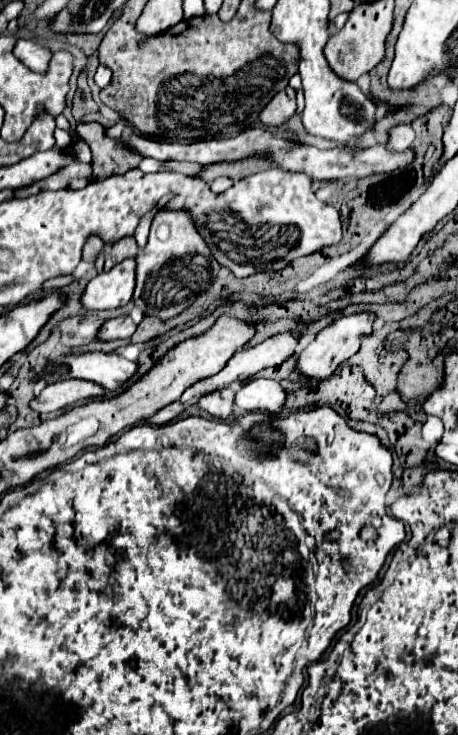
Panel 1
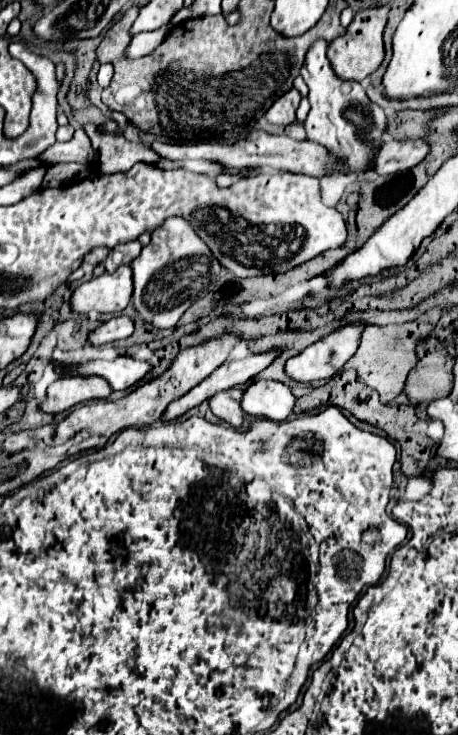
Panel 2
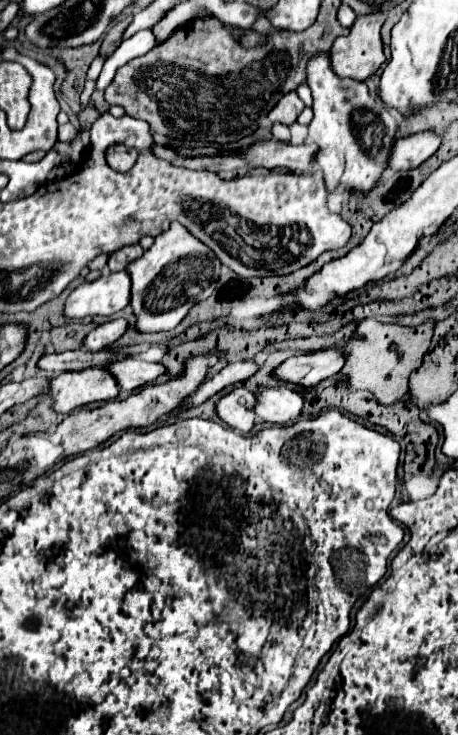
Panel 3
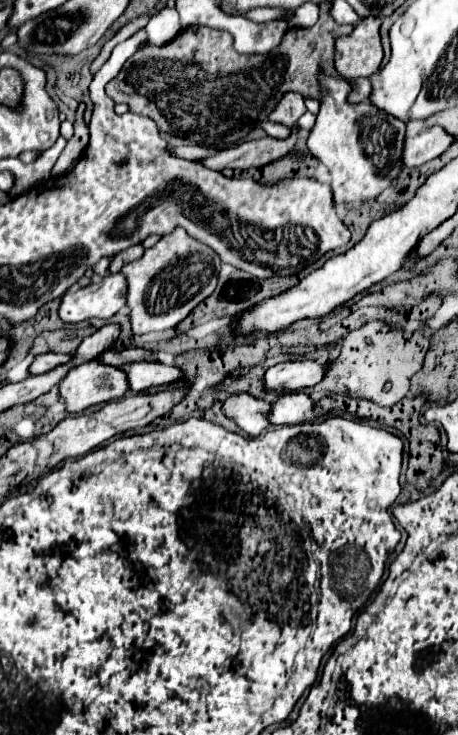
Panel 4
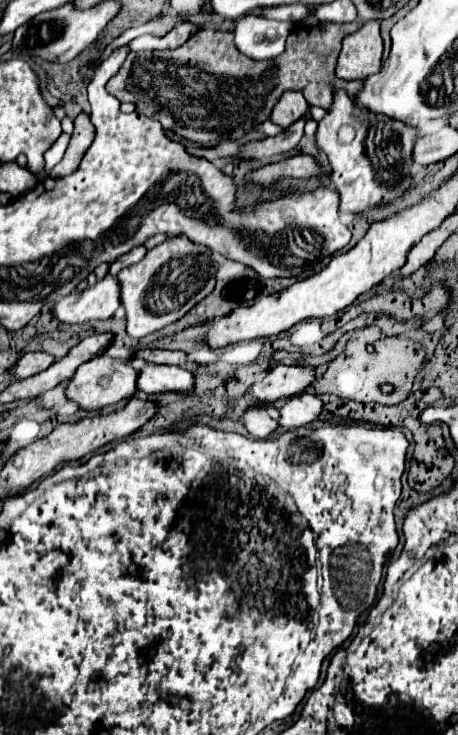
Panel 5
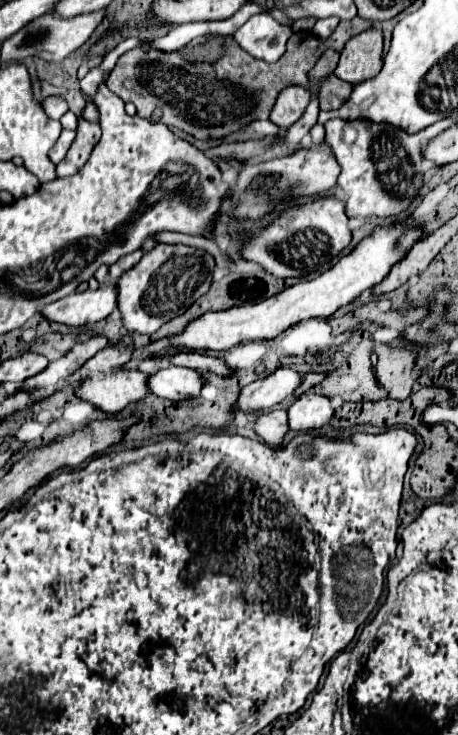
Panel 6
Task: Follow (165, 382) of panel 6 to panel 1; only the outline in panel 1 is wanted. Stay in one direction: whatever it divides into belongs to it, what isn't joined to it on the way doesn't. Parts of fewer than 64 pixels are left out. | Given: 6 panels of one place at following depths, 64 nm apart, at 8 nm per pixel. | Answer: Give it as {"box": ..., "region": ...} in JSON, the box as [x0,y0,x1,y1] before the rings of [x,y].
{"box":[66,352,138,390],"region":[[[104,352],[80,354],[76,358],[68,358],[66,364],[68,378],[92,380],[104,386],[106,390],[118,390],[138,372],[138,362],[130,362],[118,354]]]}

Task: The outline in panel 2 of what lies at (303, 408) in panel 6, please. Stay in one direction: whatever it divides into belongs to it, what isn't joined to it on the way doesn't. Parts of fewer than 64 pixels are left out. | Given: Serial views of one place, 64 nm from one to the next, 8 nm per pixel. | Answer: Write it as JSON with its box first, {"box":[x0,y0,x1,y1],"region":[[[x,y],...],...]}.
{"box":[242,380,296,422],"region":[[[258,380],[254,382],[242,400],[242,408],[250,416],[284,422],[294,412],[296,396],[282,382]]]}

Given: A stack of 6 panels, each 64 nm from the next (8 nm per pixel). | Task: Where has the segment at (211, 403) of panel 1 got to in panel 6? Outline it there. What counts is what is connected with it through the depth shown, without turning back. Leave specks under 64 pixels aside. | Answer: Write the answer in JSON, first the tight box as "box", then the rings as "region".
{"box":[252,406,290,446],"region":[[[278,406],[278,408],[272,408],[268,412],[262,412],[252,428],[256,430],[256,434],[270,446],[282,446],[286,434],[290,432],[290,426],[286,422],[286,408]]]}

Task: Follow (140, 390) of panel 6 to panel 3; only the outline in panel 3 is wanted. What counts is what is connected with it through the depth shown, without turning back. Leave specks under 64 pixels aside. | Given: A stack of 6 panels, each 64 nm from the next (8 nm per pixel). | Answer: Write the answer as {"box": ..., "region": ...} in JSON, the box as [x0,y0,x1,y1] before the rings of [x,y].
{"box":[50,366,120,414],"region":[[[94,366],[78,372],[62,372],[50,384],[54,408],[70,414],[90,402],[114,400],[120,394],[116,378],[104,366]]]}

